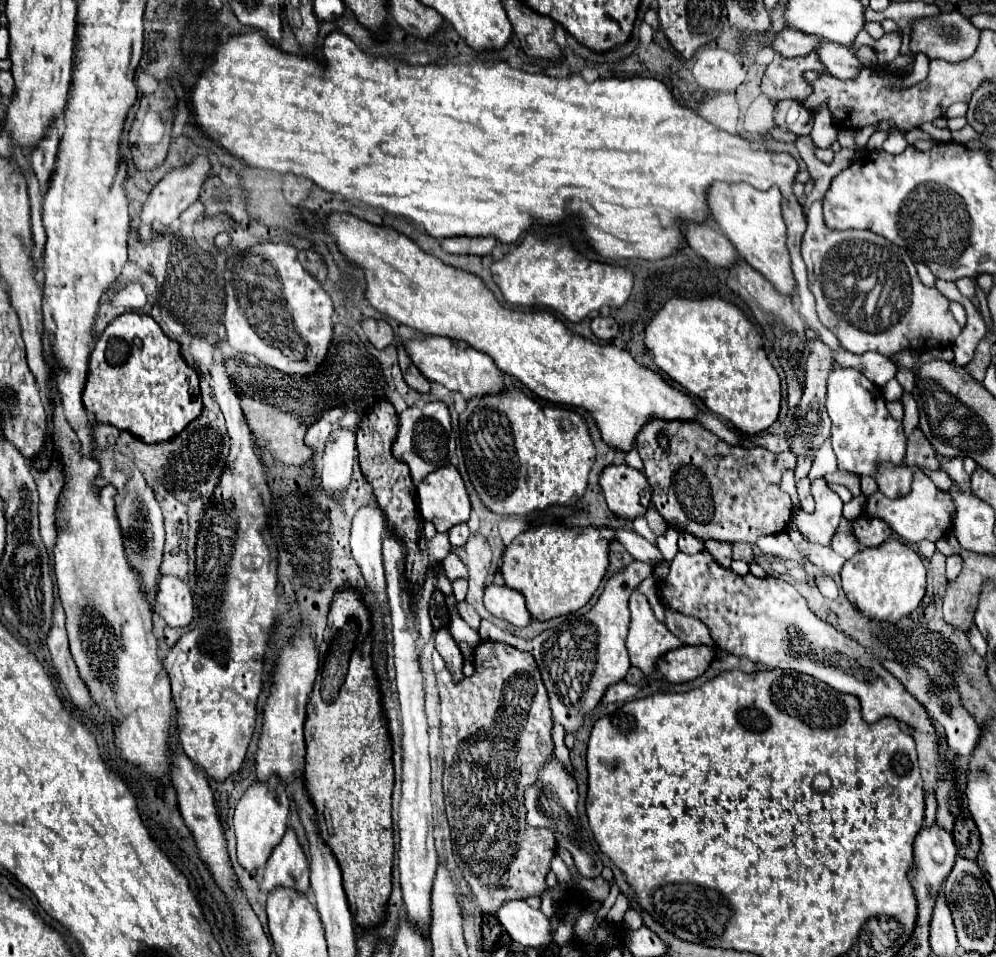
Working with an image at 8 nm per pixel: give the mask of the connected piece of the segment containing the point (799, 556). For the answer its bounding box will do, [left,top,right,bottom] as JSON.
[757,532,807,562]

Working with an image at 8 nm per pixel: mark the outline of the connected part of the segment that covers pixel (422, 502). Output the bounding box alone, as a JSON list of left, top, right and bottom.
[417,464,469,532]

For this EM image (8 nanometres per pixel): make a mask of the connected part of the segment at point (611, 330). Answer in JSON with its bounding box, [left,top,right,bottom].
[591,316,619,340]

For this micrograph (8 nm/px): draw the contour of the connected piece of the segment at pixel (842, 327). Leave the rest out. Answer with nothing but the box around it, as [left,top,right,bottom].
[801,202,961,356]

